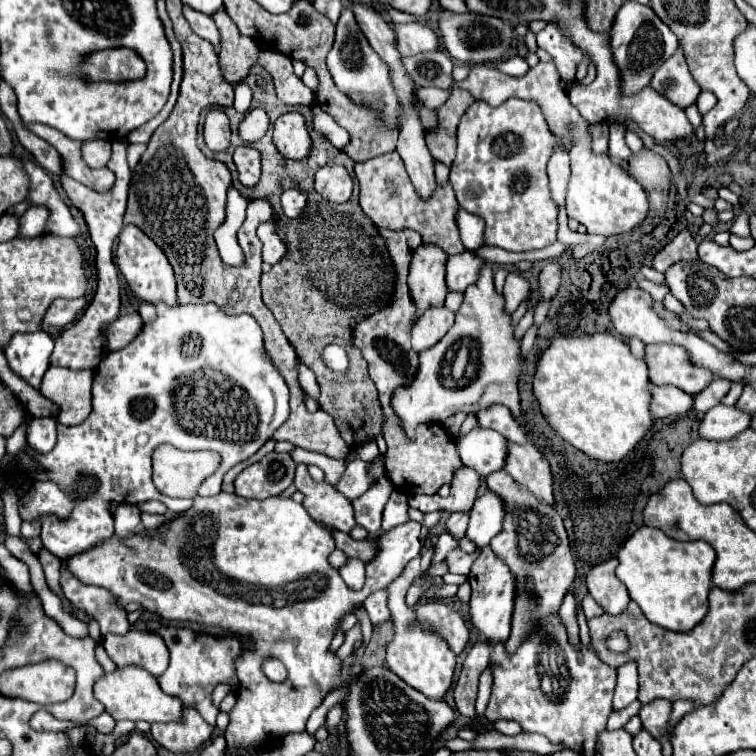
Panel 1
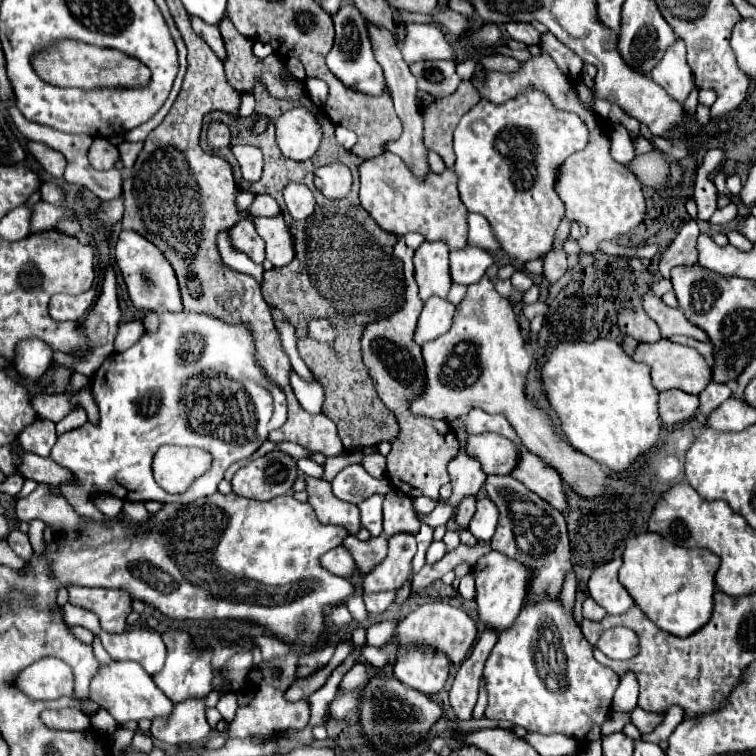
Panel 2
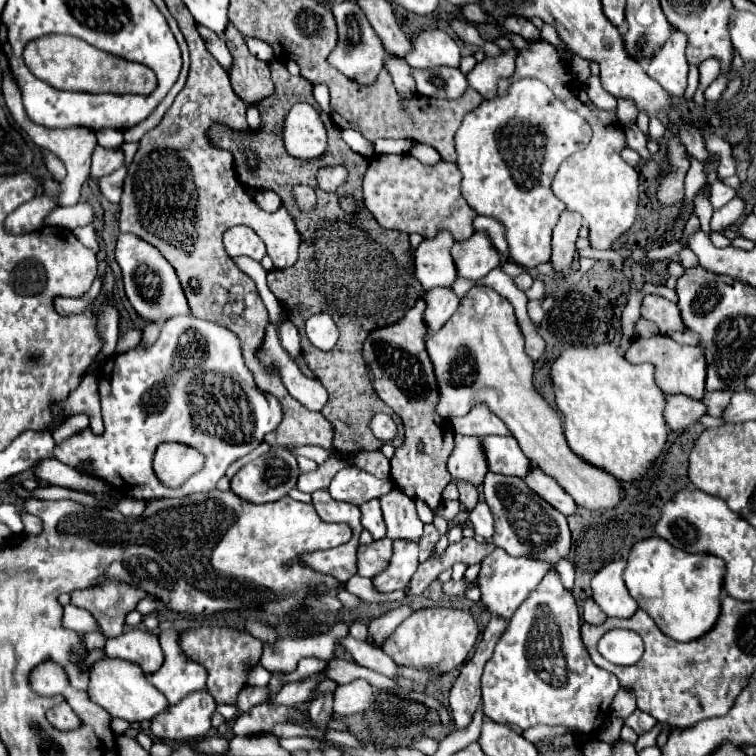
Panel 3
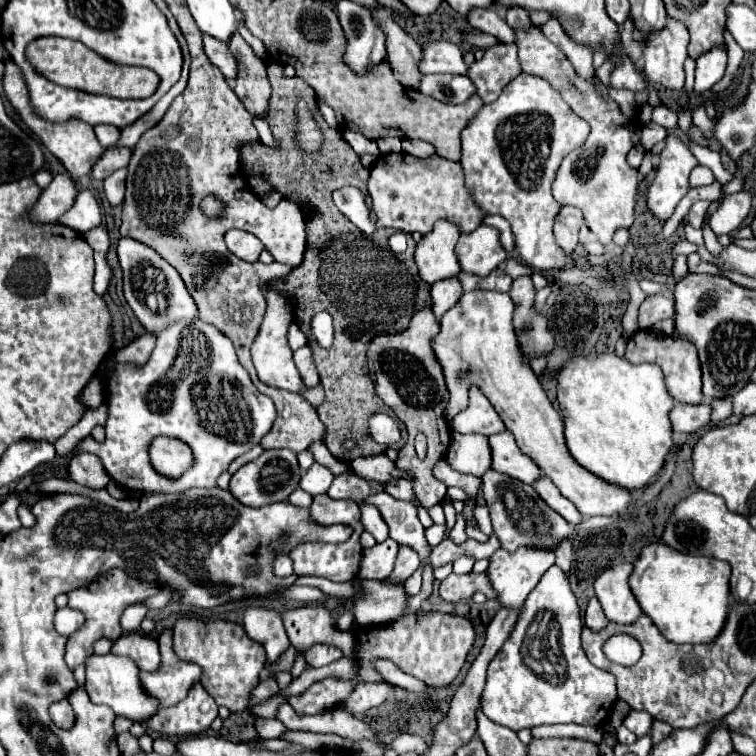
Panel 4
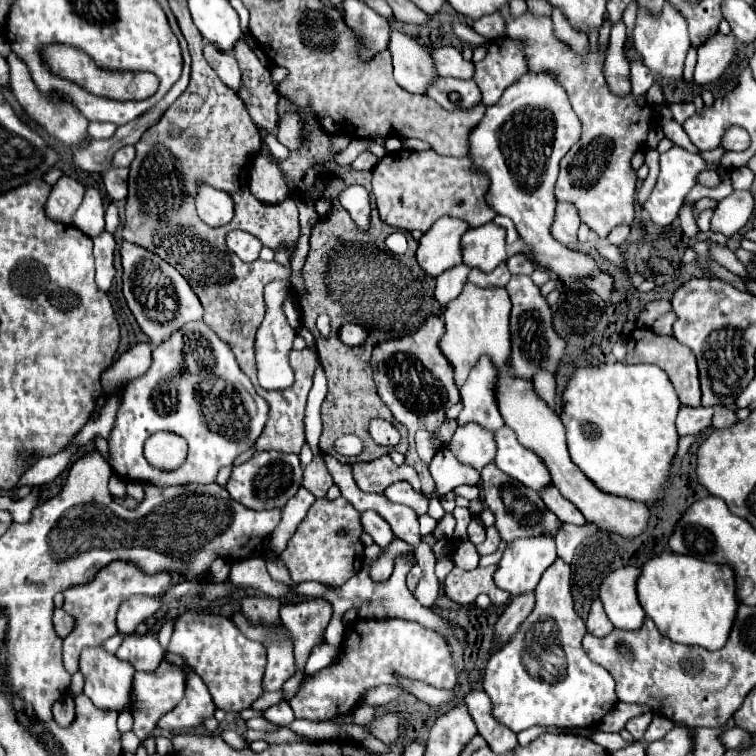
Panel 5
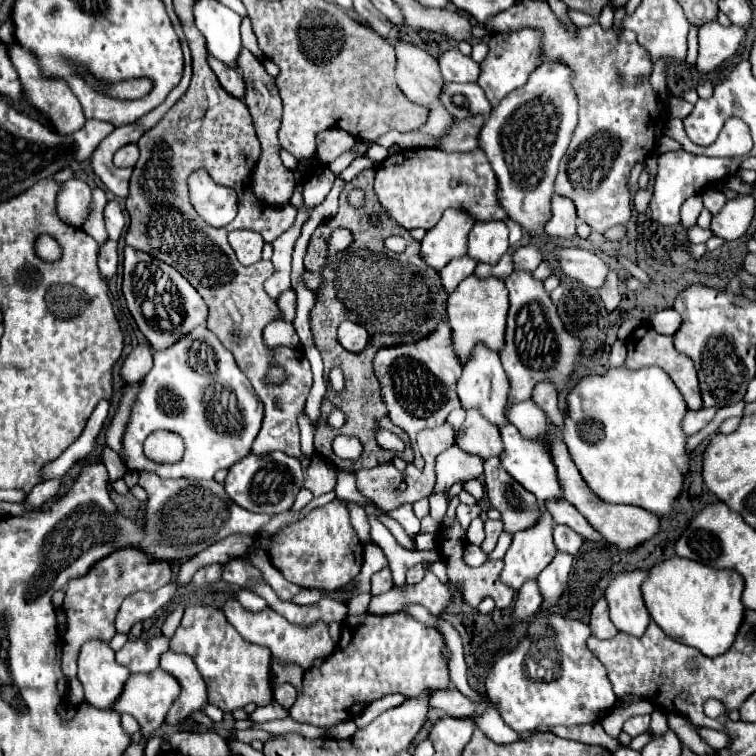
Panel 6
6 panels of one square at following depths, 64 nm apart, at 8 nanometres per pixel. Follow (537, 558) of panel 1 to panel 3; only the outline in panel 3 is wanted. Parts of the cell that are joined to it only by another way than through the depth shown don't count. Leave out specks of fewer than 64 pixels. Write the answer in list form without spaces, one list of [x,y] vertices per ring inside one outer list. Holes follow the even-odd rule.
[[[488,472],[484,478],[484,498],[494,514],[494,544],[506,550],[510,556],[530,554],[530,558],[542,558],[552,566],[570,552],[570,528],[564,514],[558,514],[546,500],[526,486],[522,478],[510,478]]]

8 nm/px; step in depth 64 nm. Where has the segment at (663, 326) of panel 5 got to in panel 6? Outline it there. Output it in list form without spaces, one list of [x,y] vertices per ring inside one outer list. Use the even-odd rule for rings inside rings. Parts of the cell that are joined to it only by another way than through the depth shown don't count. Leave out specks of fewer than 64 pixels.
[[[666,308],[666,310],[660,310],[660,312],[652,314],[650,324],[654,326],[654,330],[658,334],[670,334],[672,336],[672,334],[676,334],[676,330],[682,324],[682,316],[674,308]]]

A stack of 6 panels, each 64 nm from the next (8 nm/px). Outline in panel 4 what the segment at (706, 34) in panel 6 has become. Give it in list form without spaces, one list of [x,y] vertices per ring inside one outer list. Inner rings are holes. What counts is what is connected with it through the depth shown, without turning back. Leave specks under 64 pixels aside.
[[[716,46],[716,48],[704,52],[702,56],[698,56],[698,60],[696,60],[696,84],[694,84],[696,94],[704,94],[716,82],[722,80],[724,72],[726,72],[726,60],[728,60],[726,46]]]

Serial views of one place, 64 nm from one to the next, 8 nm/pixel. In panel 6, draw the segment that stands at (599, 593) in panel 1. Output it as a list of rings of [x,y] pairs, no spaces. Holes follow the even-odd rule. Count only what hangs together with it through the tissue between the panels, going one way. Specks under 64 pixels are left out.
[[[636,570],[620,574],[606,588],[606,600],[610,606],[610,618],[620,632],[642,636],[650,624],[650,612],[642,598],[642,584],[648,578],[646,572]]]

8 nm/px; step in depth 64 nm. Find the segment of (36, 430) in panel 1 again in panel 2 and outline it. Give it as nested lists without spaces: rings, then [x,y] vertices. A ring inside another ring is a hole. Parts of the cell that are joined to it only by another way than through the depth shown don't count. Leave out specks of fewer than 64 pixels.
[[[38,418],[32,426],[26,426],[18,434],[18,450],[12,450],[12,464],[18,468],[22,464],[22,454],[32,452],[38,456],[48,456],[54,442],[56,442],[56,432],[54,432],[54,422]]]

